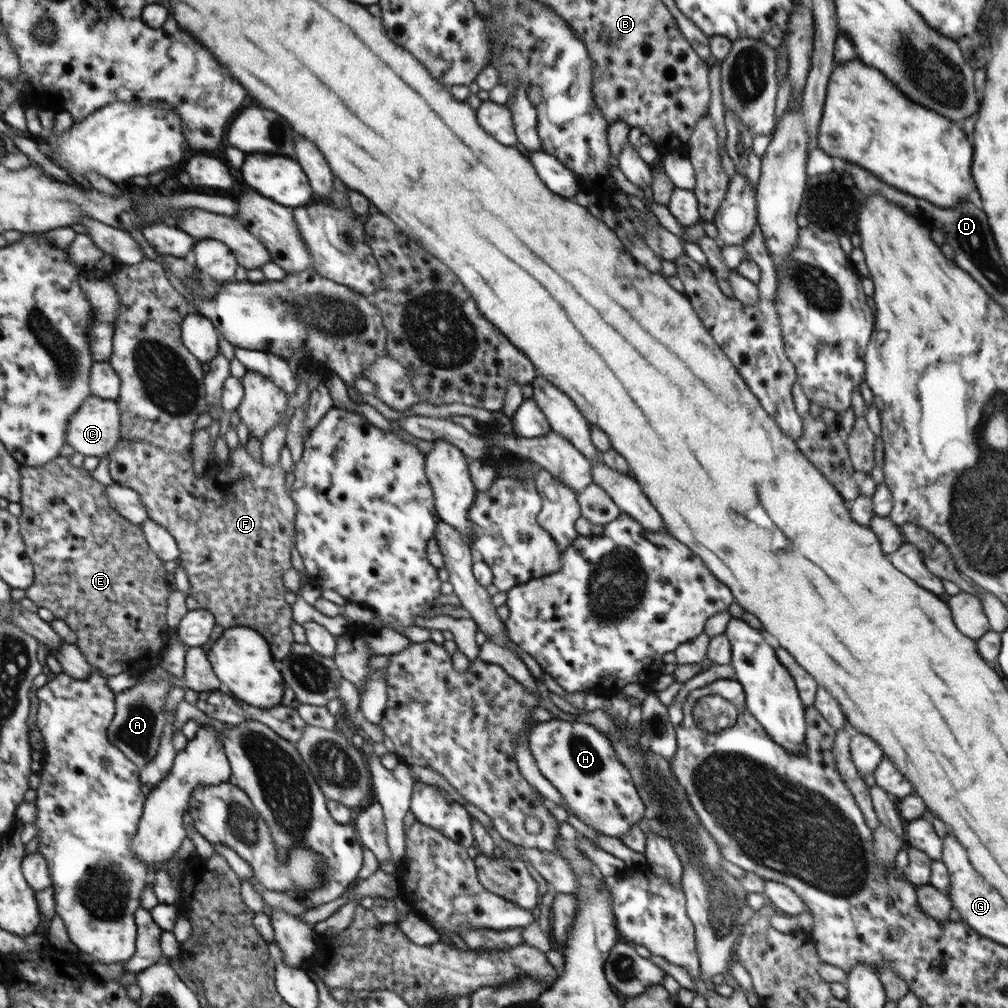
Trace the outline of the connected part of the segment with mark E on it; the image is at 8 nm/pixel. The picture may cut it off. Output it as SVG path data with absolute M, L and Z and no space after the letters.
M69 458L54 459L42 468L31 465L20 465L21 475L21 504L22 514L19 516L20 536L26 544L26 554L32 561L34 571L34 582L25 589L25 597L30 598L38 607L48 608L53 612L55 618L64 620L66 624L77 634L75 645L81 650L86 660L97 670L110 676L124 673L124 670L136 670L146 668L156 656L162 654L164 646L168 644L168 626L166 626L166 600L168 600L168 586L166 586L166 570L162 568L160 556L156 556L148 546L147 536L140 525L133 524L127 517L119 513L112 505L107 496L104 496L104 488L100 482L92 480L88 471L82 467L74 468L68 462Z

